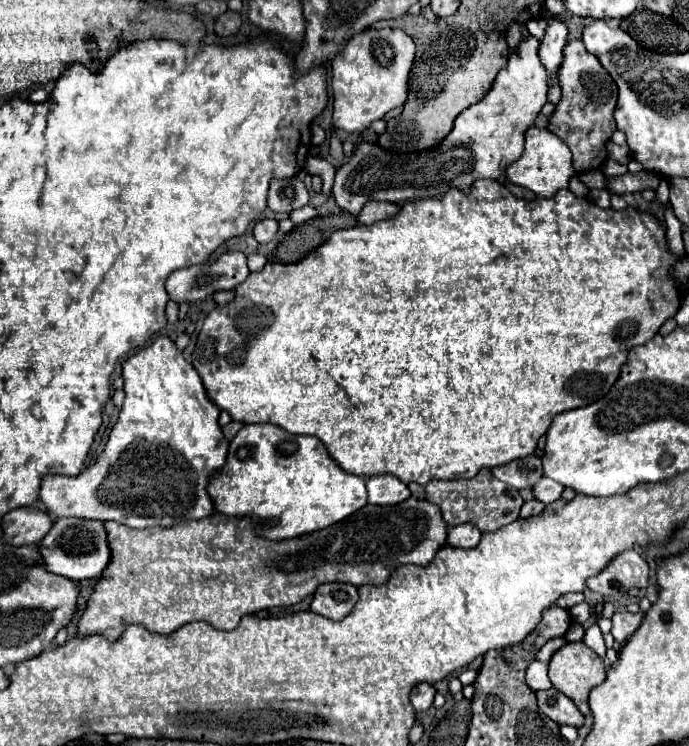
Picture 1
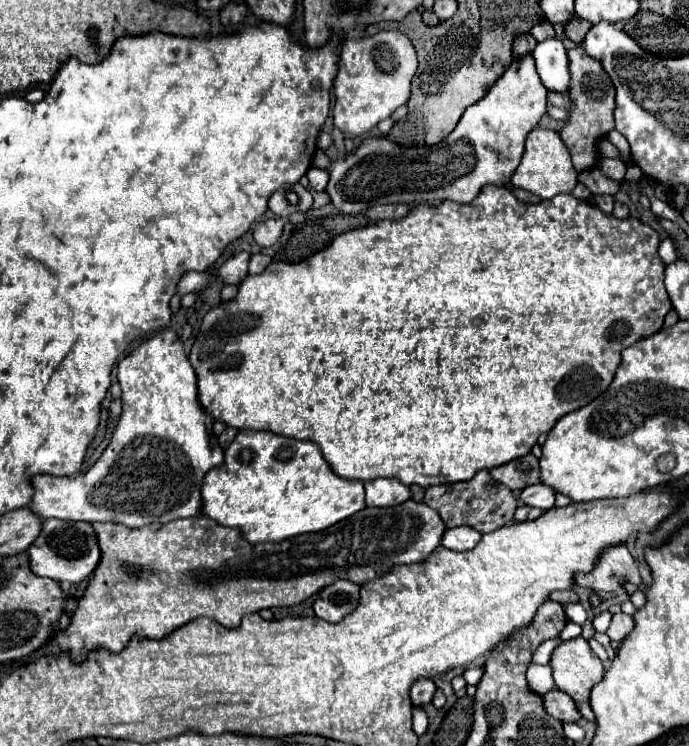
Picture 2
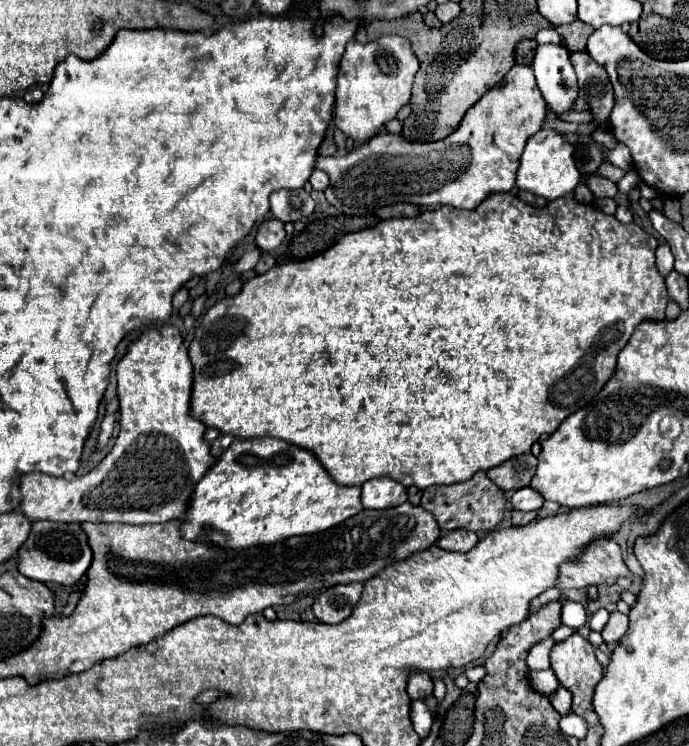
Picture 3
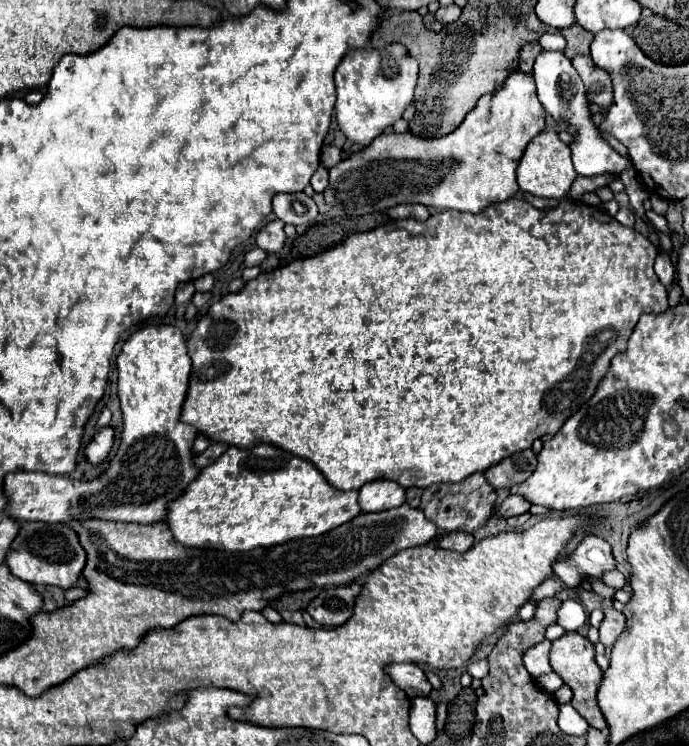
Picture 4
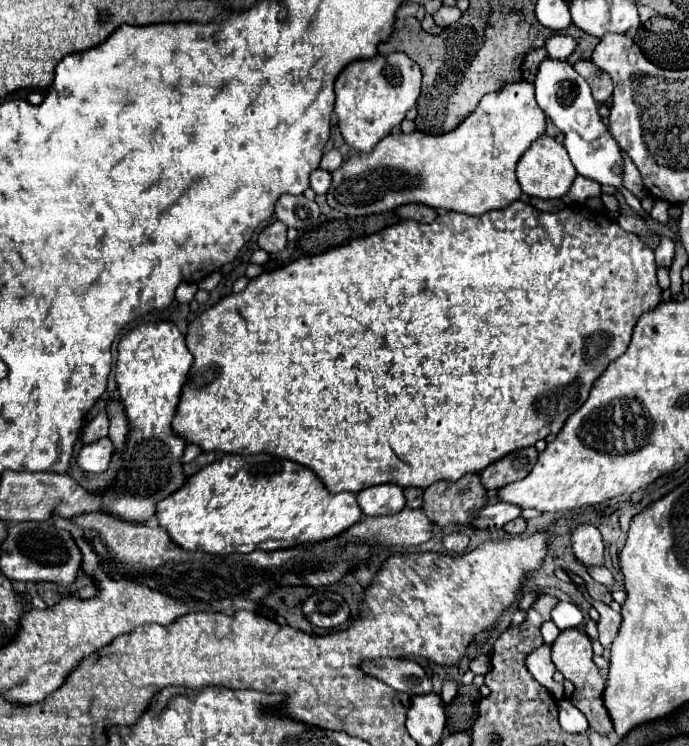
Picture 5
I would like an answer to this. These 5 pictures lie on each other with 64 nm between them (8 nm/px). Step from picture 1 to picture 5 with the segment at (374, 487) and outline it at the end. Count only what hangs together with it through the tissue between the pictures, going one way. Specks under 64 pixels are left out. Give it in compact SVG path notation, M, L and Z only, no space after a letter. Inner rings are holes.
M378 484L358 492L358 504L364 516L396 514L406 506L404 488L398 484Z

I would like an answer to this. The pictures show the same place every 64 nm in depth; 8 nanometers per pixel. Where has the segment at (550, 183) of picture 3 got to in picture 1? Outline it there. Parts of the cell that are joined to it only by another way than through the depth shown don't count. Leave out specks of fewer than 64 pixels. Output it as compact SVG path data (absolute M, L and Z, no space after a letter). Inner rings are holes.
M530 126L524 132L524 140L526 142L524 142L522 156L506 168L508 180L532 190L536 196L544 196L544 198L554 196L560 188L568 188L568 180L574 174L570 148L560 138L556 138L556 134L552 134L548 128Z

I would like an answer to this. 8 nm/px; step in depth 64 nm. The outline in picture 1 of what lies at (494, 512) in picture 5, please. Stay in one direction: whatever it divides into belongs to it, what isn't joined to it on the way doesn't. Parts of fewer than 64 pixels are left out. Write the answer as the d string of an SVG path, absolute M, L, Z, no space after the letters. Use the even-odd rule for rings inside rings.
M546 476L534 486L534 498L544 502L544 504L550 504L556 498L560 498L562 492L564 492L564 486L556 484L556 480L548 480Z

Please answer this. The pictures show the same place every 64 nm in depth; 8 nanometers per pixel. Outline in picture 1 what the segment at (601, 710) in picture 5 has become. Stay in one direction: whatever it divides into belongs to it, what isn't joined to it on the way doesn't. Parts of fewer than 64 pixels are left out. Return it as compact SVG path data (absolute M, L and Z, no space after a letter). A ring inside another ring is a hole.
M568 642L550 658L548 676L552 686L566 694L578 710L588 716L588 692L604 682L606 666L584 642Z

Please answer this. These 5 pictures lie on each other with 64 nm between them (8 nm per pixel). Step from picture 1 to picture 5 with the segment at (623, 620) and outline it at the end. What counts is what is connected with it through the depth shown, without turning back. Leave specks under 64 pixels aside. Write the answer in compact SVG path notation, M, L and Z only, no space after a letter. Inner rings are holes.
M594 602L594 608L600 612L600 622L598 622L598 632L600 632L600 644L608 650L612 640L616 638L620 624L622 624L622 614L614 612L608 604L604 602Z

